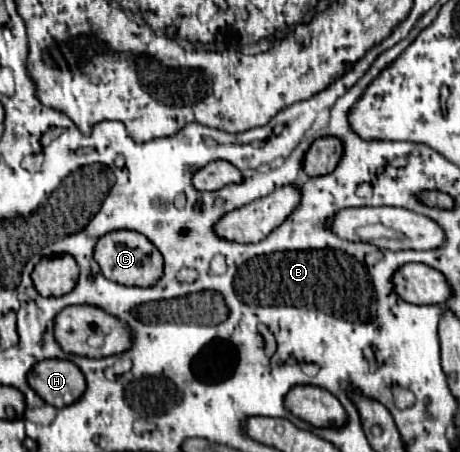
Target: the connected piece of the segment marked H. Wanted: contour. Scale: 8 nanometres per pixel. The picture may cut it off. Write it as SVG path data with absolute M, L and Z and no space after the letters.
M63 359L39 361L27 373L27 383L45 403L57 409L75 403L85 391L85 377L79 367Z

